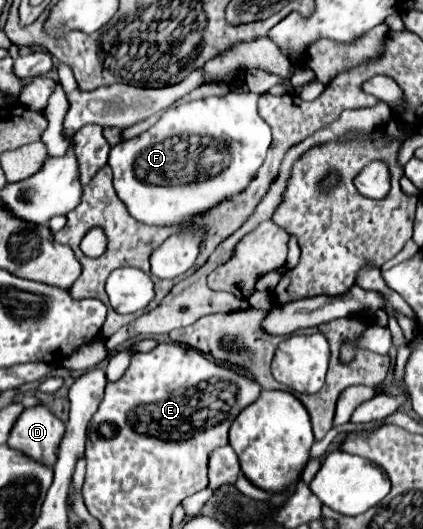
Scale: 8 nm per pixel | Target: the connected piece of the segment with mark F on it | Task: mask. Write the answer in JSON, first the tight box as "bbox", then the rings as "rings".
{"bbox":[108,91,272,227],"rings":[[[232,91],[226,97],[206,97],[182,103],[178,107],[170,107],[160,117],[160,121],[152,127],[154,133],[142,133],[112,147],[108,165],[114,171],[114,189],[128,207],[130,215],[148,225],[186,227],[192,221],[192,215],[204,213],[230,195],[242,191],[256,175],[272,141],[270,127],[258,115],[256,103],[258,95],[250,91]]]}

